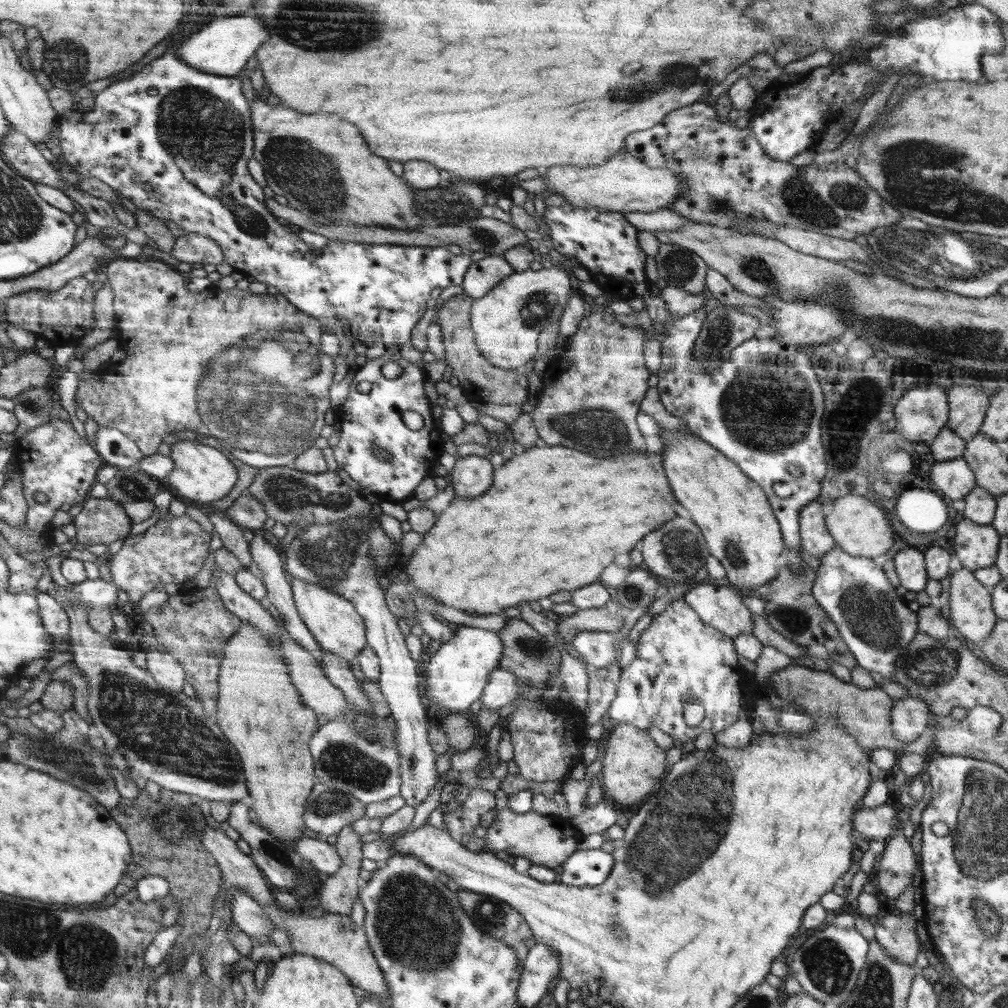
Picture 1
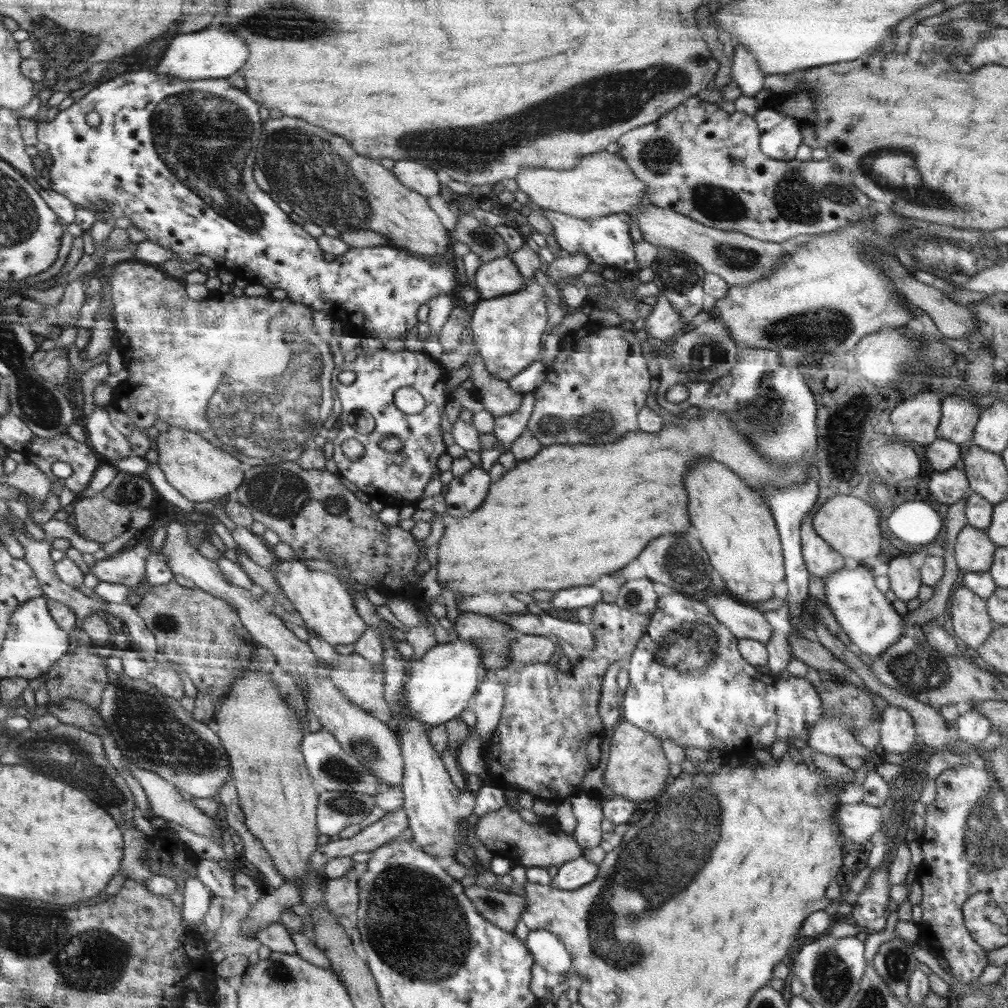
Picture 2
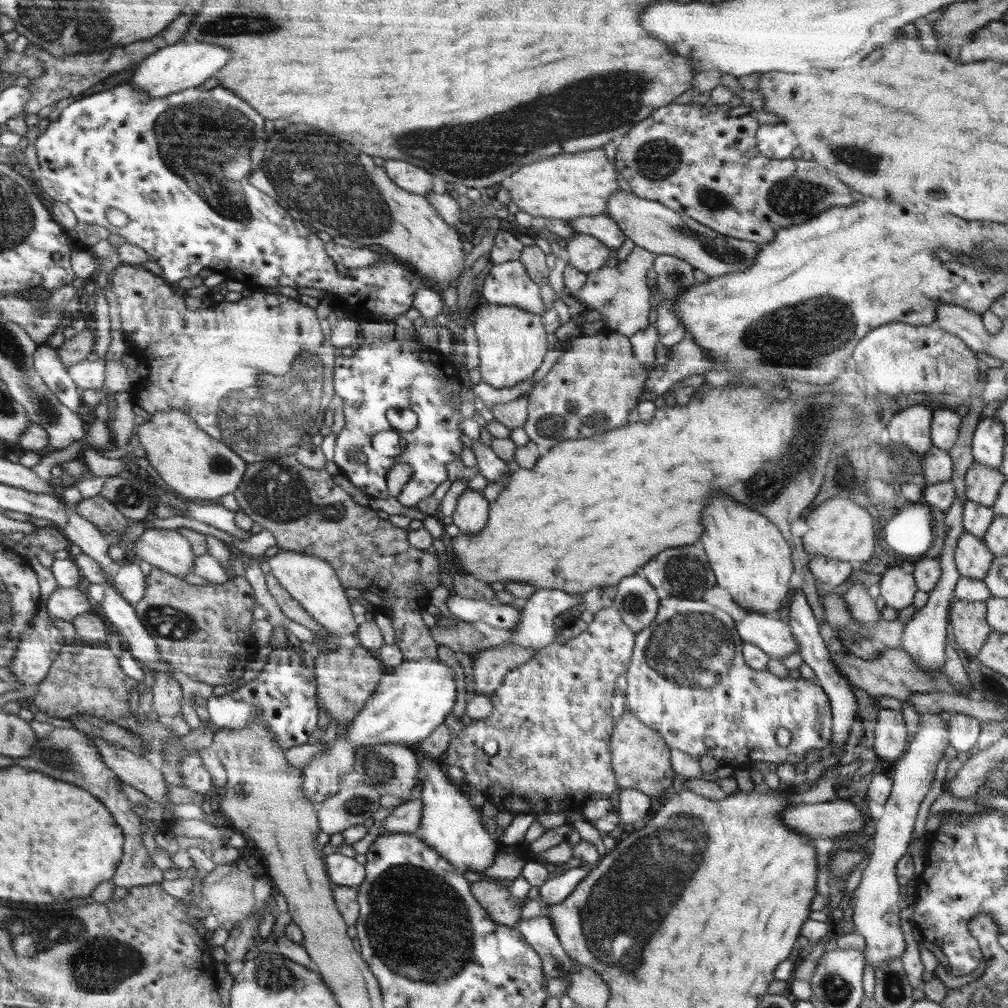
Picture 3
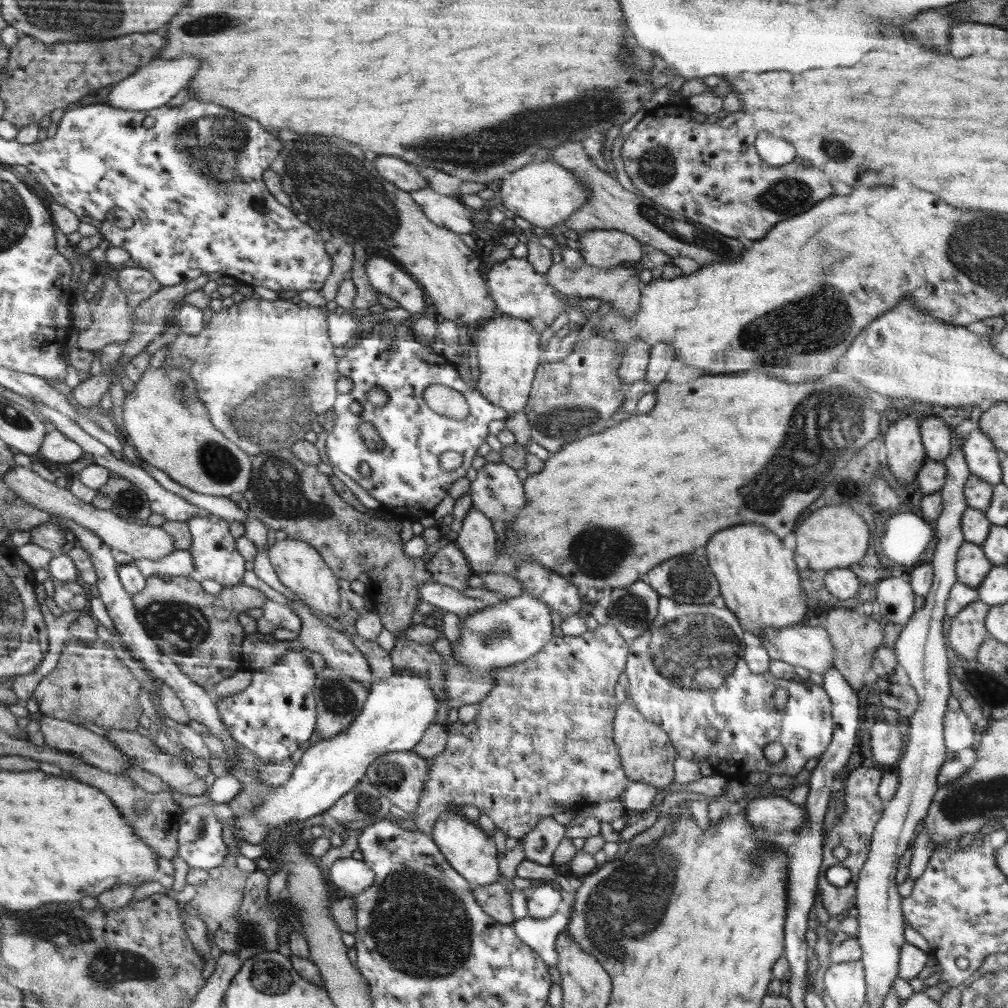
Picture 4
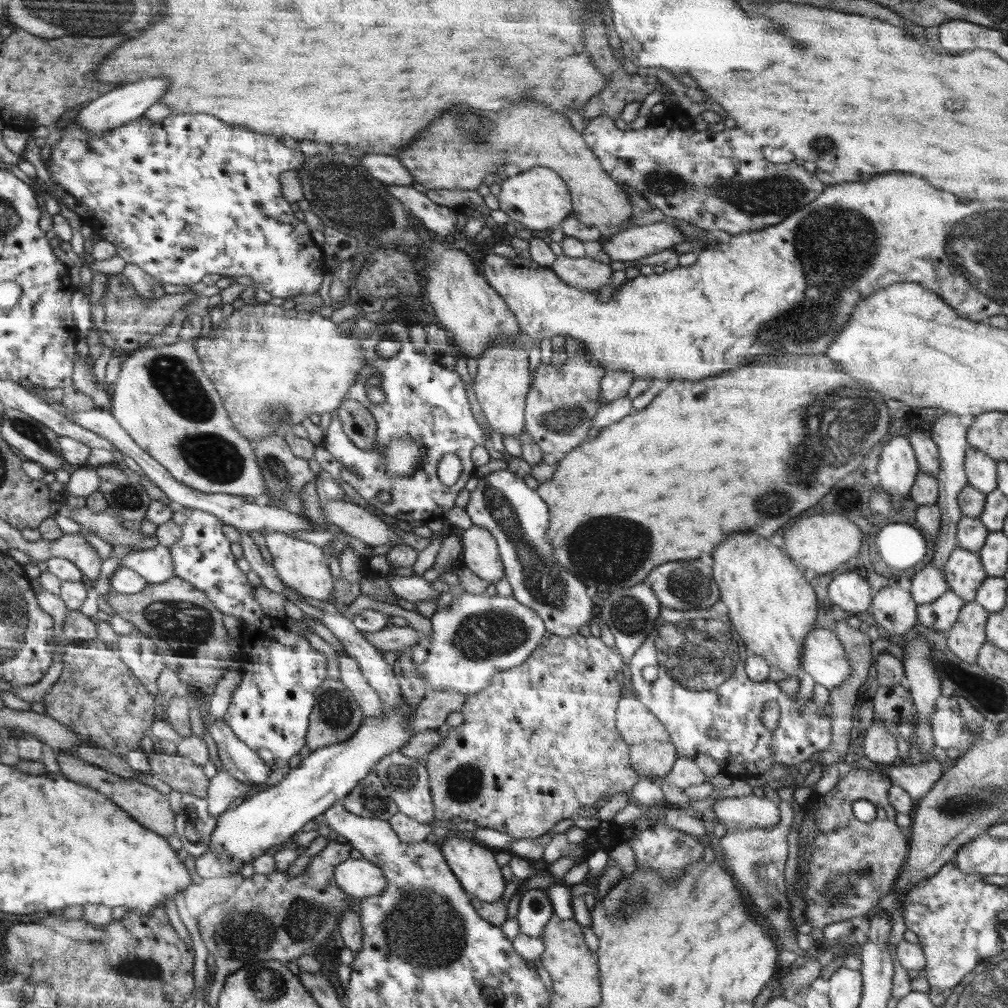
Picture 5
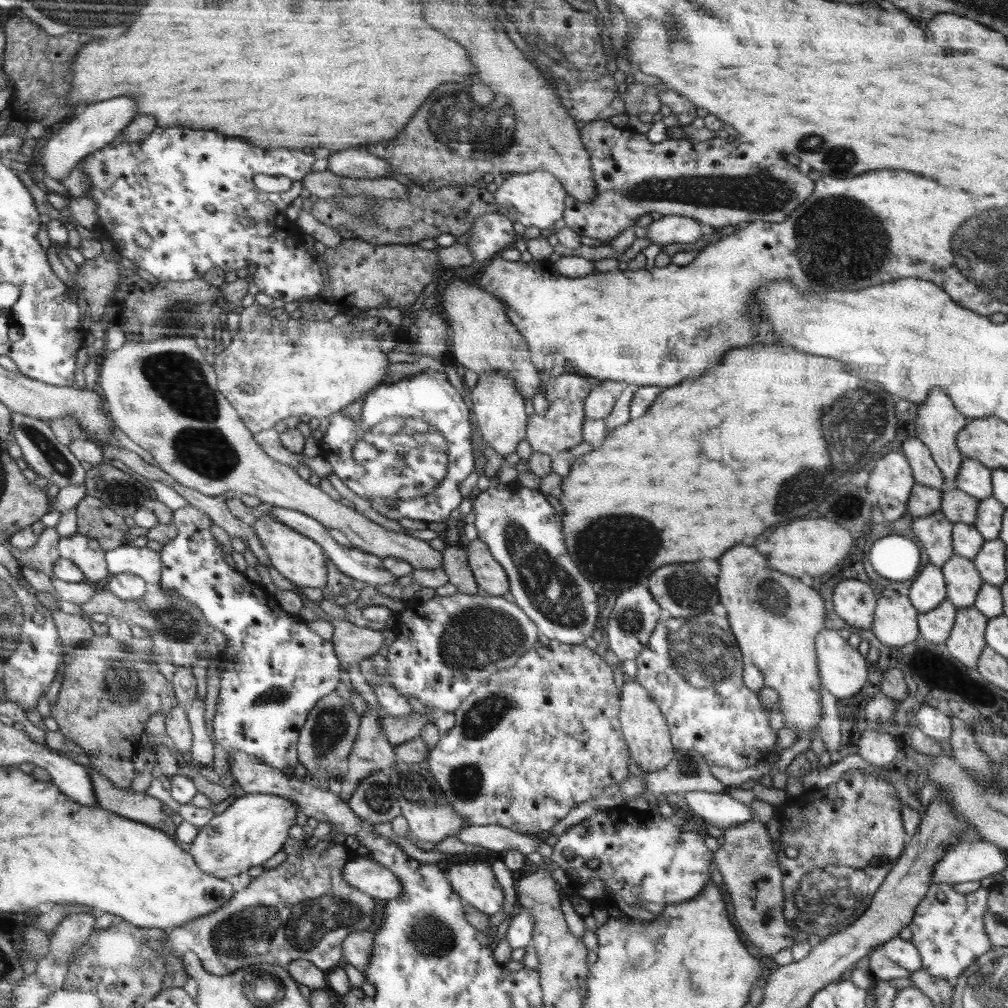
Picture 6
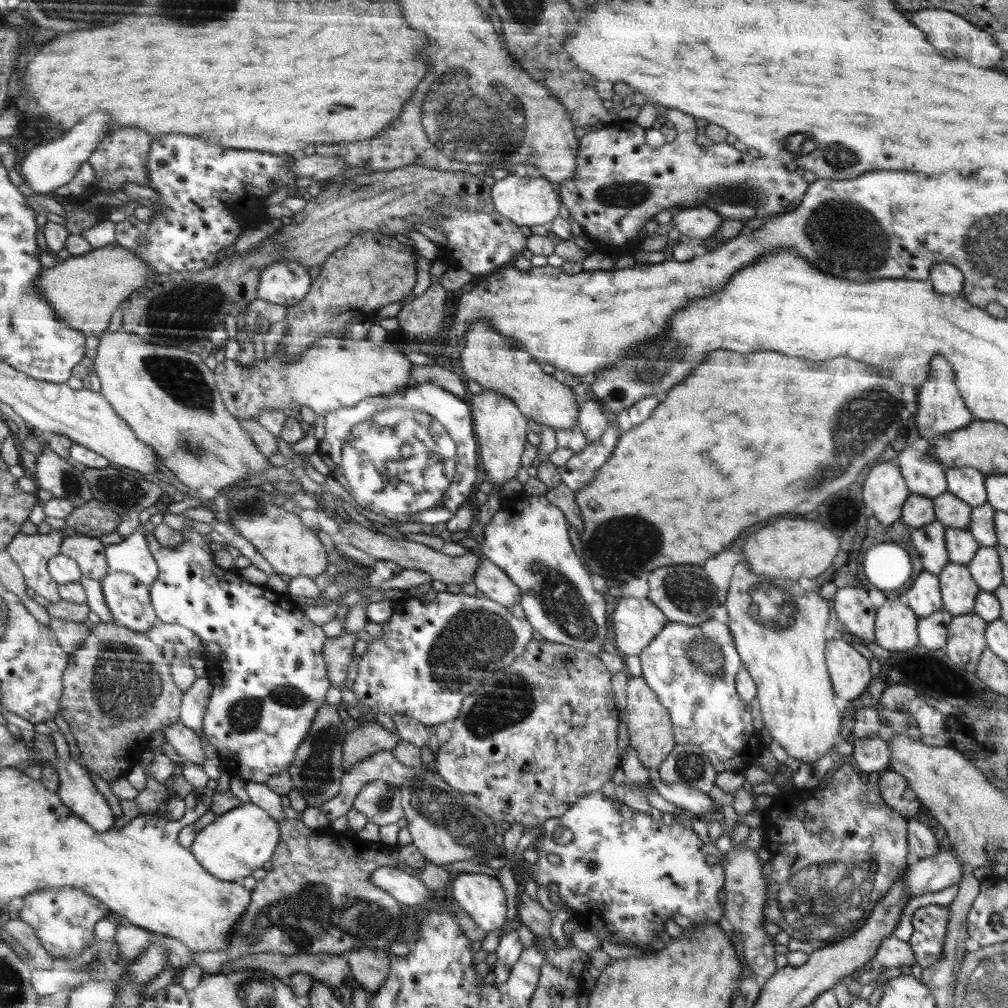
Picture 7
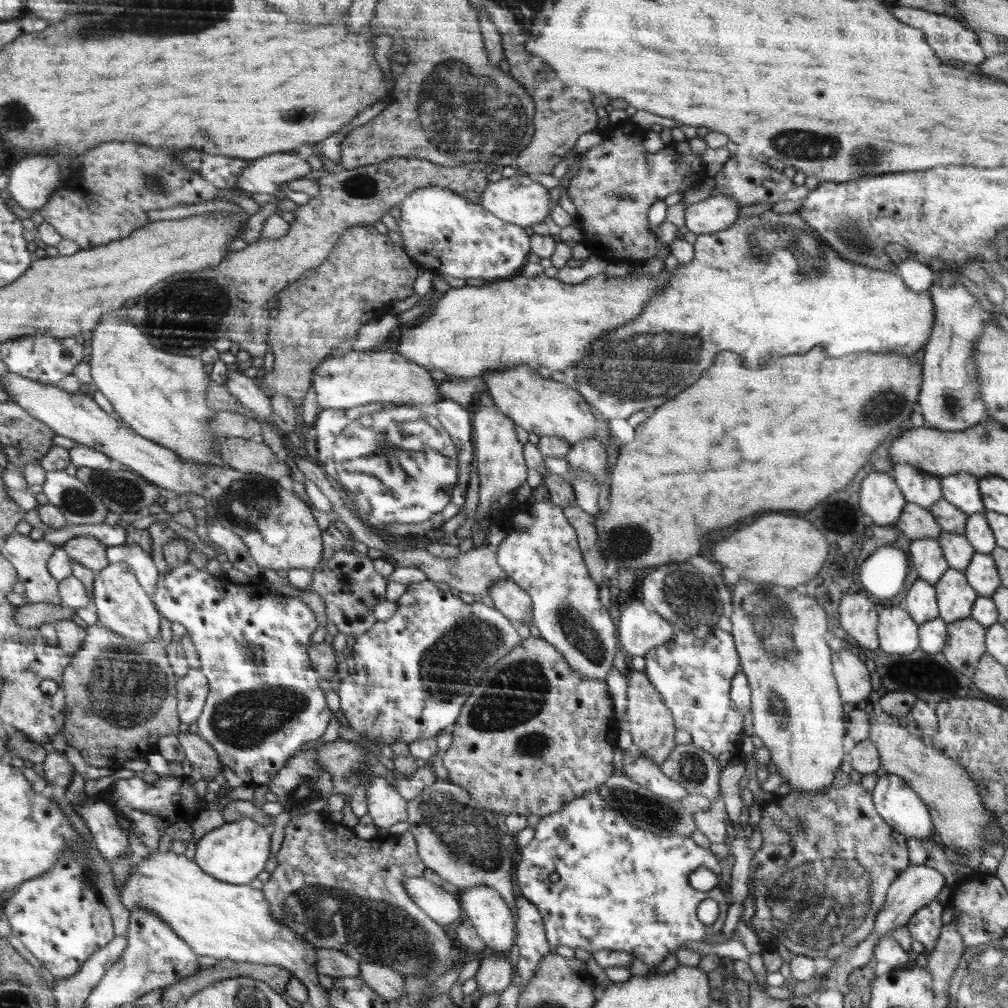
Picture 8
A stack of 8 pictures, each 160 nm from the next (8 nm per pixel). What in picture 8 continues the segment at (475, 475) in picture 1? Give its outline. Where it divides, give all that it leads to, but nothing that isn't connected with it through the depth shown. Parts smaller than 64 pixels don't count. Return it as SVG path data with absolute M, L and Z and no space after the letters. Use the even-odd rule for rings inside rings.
M502 579L494 582L487 592L494 602L510 620L522 624L530 622L533 618L532 597L520 585L510 579Z

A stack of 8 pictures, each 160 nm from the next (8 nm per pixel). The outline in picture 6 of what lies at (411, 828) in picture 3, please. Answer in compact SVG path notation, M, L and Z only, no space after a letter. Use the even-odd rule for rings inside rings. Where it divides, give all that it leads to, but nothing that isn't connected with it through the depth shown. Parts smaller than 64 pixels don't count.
M550 640L548 646L539 645L538 648L526 651L514 667L498 671L488 682L482 683L476 691L473 691L473 694L465 699L454 712L455 725L446 734L440 736L436 746L429 750L426 761L430 772L433 772L437 783L441 785L445 799L453 805L453 809L461 814L468 824L474 826L498 824L514 832L538 834L558 824L580 802L592 800L606 786L620 784L628 778L628 746L620 732L618 702L620 702L620 694L612 678L612 668L596 654L596 650L583 644L564 644L557 640Z

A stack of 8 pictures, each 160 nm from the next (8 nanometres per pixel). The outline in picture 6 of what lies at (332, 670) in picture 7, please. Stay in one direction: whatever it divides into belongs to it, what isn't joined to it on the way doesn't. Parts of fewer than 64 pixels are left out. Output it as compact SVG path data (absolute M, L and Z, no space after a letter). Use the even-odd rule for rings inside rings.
M332 618L333 637L331 643L337 649L338 660L346 668L356 664L372 654L377 654L384 644L382 631L368 627L358 627L347 619Z

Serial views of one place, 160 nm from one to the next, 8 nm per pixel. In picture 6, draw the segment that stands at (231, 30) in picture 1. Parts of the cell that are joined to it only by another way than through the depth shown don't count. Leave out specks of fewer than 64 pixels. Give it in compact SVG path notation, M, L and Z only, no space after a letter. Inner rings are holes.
M118 96L114 100L104 100L96 102L92 106L86 106L82 114L72 118L58 132L58 134L48 134L40 143L40 162L44 168L44 176L52 178L57 182L68 177L68 172L80 164L84 156L92 155L93 152L100 151L107 144L113 142L116 136L136 118L136 100L130 96Z

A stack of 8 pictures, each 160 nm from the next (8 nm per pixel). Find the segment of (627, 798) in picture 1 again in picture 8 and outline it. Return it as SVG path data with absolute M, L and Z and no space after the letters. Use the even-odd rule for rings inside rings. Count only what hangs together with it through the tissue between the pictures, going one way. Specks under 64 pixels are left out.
M631 671L627 679L627 709L628 730L633 738L633 744L644 758L653 760L661 765L672 754L673 748L677 746L676 727L670 710L664 704L661 693L659 693L646 672Z

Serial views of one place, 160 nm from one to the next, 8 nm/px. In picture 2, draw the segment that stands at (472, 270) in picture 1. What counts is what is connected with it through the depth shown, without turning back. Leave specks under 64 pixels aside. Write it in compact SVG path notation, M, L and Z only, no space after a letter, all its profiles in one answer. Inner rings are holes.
M508 256L482 263L471 283L479 299L493 299L520 291L525 287L525 278L520 269Z

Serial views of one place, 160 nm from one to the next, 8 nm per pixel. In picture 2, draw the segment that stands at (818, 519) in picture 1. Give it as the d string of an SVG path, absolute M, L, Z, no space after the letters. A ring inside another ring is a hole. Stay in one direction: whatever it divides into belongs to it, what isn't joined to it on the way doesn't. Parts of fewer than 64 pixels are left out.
M811 517L802 524L801 553L808 572L824 580L828 575L851 563L814 532Z

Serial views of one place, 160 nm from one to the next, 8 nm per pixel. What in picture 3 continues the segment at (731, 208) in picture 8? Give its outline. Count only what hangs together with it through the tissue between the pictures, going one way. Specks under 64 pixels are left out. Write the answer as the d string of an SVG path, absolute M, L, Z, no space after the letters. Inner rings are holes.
M580 234L570 237L567 241L568 262L570 266L580 272L590 273L605 266L606 260L616 254L601 240L589 234Z

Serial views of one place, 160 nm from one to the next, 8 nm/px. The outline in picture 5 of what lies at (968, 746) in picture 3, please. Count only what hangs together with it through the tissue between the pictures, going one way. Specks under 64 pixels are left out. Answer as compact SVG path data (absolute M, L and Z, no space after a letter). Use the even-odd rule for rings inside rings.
M941 705L935 710L931 718L933 739L940 748L955 748L958 746L965 721L959 712Z

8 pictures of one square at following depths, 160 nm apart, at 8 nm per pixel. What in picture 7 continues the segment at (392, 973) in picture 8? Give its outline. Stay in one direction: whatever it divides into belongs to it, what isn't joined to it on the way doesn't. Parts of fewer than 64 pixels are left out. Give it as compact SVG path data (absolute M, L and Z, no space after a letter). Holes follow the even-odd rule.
M358 947L344 957L351 968L351 976L368 994L375 994L385 983L389 973L389 956L382 949Z

